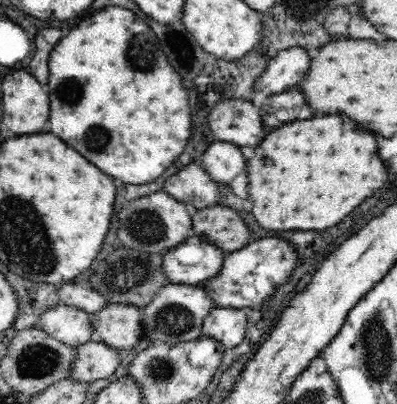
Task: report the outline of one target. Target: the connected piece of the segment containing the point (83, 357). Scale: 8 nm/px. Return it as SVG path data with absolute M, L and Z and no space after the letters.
M90 340L77 346L72 364L71 379L84 383L107 379L114 376L120 365L120 357L115 348L100 340Z

